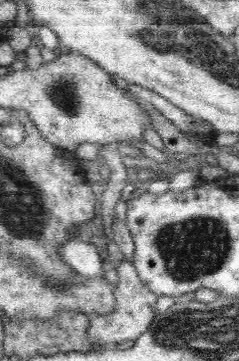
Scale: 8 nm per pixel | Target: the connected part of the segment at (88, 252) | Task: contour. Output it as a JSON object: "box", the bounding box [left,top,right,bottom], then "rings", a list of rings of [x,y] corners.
{"box":[58,241,106,278],"rings":[[[87,241],[64,242],[58,248],[58,255],[64,263],[85,278],[102,278],[106,268],[102,265],[100,253]]]}

